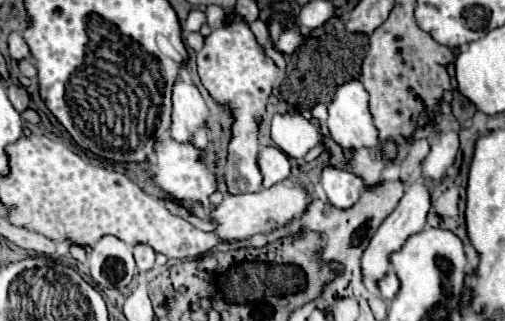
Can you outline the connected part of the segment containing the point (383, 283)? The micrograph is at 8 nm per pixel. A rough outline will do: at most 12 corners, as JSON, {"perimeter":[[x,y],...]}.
{"perimeter":[[388,270],[376,288],[382,296],[396,296],[400,288],[396,274]]}

